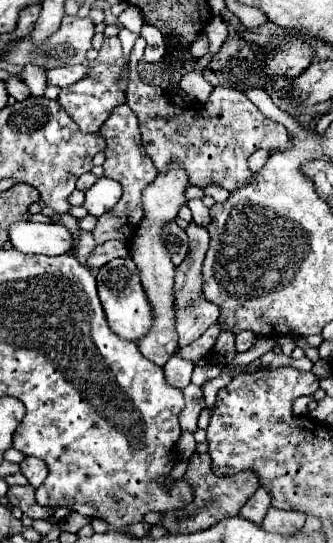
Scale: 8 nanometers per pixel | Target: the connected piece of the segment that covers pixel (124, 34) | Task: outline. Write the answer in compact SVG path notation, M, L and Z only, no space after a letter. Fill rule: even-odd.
M120 28L120 34L118 34L118 38L120 38L120 42L122 42L122 48L124 48L124 58L130 58L132 46L134 46L134 42L140 38L140 34L134 34L134 32L126 30L126 28Z

